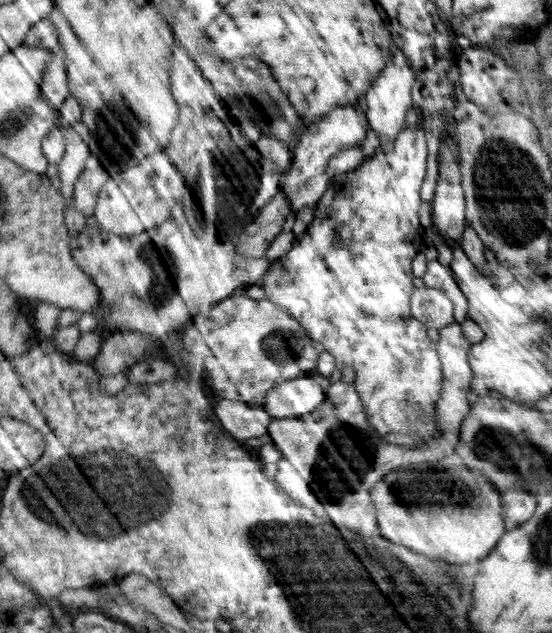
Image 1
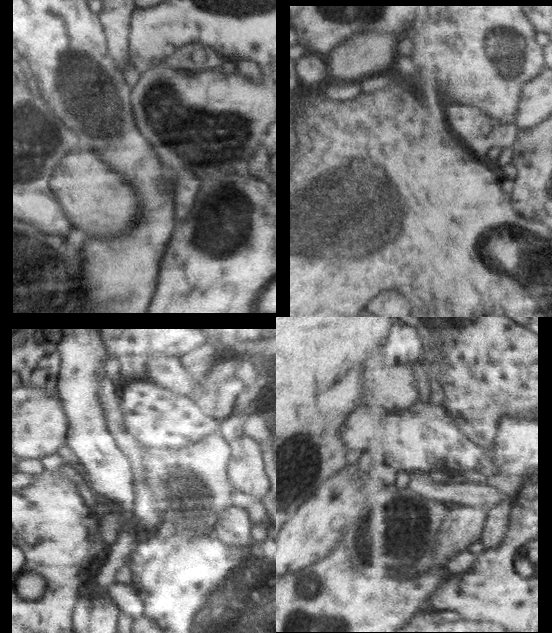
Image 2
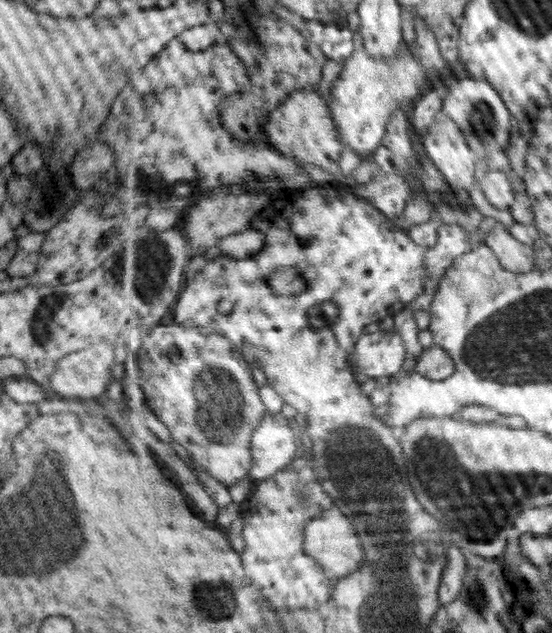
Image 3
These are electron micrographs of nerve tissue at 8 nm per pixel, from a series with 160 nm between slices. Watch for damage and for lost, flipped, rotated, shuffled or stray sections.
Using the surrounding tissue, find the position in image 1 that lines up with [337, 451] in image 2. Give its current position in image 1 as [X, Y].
[156, 106]

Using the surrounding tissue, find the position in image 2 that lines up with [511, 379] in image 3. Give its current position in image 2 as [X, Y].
[234, 5]

